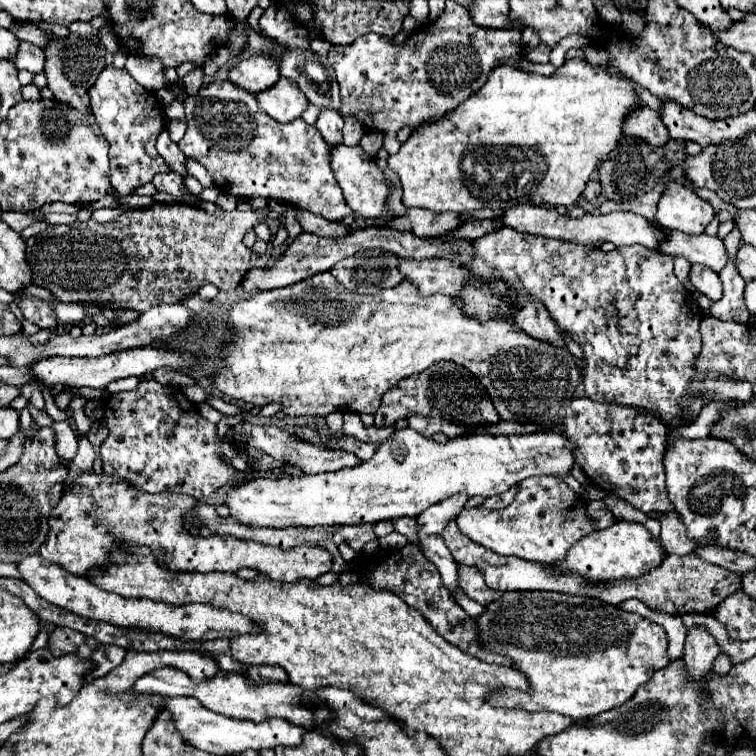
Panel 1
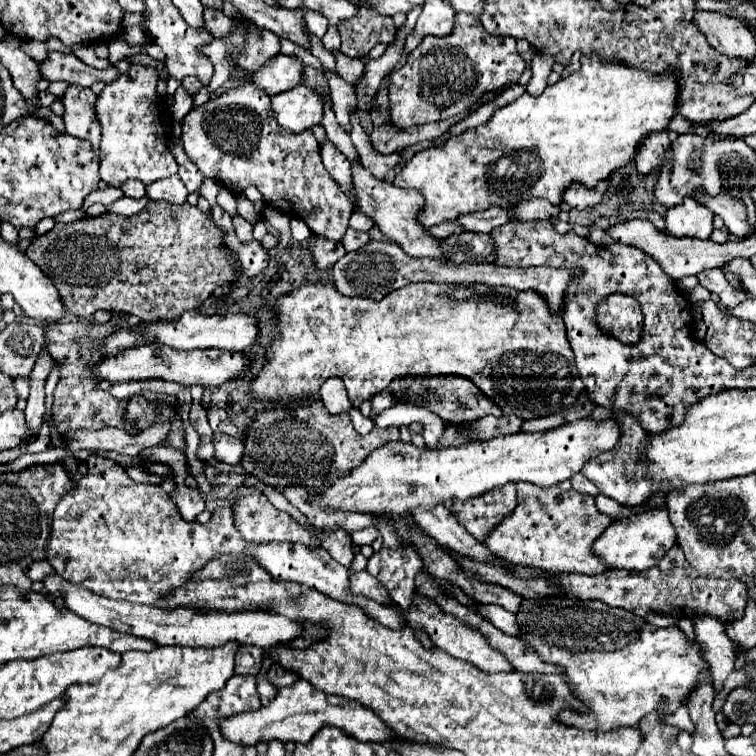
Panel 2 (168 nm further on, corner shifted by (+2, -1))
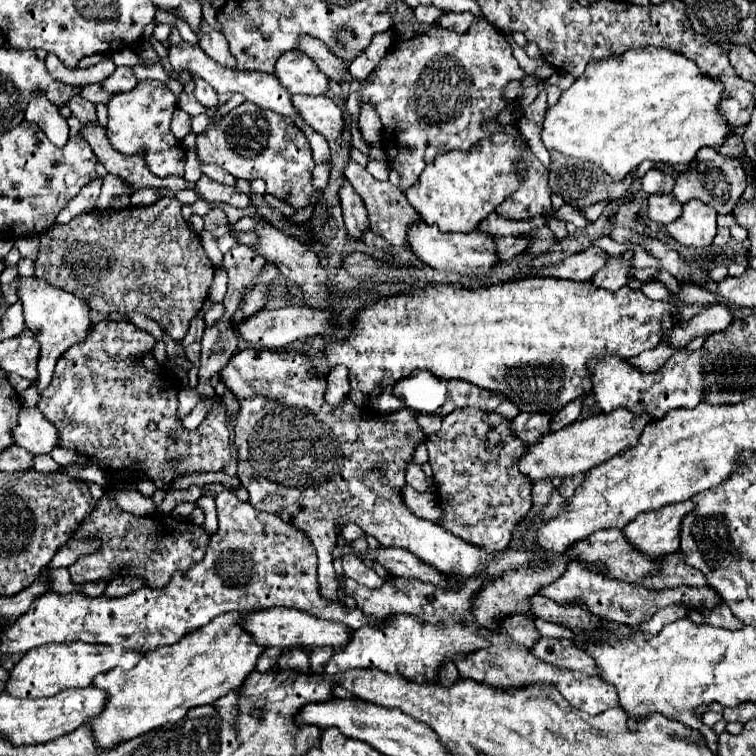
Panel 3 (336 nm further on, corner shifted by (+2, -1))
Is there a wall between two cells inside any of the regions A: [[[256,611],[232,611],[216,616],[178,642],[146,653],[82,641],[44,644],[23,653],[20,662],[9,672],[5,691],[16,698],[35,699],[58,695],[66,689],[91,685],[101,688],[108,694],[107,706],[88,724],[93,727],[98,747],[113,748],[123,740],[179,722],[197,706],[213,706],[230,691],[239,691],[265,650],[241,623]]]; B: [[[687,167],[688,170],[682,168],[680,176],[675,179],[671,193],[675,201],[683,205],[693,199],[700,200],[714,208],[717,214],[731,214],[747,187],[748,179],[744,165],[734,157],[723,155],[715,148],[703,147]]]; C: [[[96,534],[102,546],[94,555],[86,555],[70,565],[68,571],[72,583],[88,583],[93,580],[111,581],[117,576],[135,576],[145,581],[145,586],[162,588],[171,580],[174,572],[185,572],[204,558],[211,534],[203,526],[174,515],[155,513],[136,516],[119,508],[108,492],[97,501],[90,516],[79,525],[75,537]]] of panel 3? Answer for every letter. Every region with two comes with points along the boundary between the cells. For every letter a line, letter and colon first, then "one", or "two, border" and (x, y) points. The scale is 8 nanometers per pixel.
A: two, border (144, 653), (142, 658), (130, 669), (114, 667), (98, 674), (92, 680), (93, 684)
B: one
C: one

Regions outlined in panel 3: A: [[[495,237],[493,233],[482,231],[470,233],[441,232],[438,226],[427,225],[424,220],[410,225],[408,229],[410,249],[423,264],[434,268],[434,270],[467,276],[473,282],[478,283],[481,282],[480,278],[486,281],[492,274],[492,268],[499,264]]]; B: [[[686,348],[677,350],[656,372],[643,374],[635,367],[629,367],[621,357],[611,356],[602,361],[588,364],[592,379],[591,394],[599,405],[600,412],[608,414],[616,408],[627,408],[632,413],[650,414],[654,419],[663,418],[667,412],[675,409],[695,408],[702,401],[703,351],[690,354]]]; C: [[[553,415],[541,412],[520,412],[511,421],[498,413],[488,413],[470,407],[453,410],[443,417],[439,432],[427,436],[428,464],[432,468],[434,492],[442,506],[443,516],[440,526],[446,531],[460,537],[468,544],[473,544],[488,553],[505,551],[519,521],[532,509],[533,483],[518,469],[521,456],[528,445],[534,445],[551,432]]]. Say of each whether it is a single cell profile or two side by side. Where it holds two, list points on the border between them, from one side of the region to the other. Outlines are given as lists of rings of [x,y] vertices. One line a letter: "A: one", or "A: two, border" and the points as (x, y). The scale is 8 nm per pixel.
A: one
B: one
C: two, border (511, 420), (510, 426), (512, 430), (527, 445)

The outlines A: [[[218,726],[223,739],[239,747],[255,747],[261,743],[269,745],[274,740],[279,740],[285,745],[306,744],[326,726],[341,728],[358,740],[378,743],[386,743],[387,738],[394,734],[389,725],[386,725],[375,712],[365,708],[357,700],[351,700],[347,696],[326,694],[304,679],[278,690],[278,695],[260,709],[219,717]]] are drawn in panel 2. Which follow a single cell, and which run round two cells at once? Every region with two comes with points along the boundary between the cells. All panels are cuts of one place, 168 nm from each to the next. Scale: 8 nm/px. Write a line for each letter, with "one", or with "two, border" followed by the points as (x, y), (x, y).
A: one

